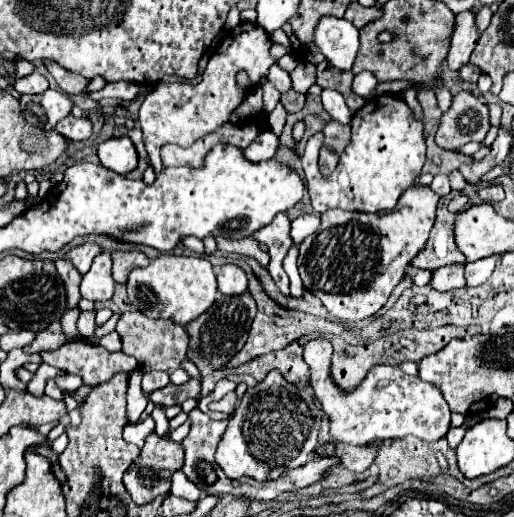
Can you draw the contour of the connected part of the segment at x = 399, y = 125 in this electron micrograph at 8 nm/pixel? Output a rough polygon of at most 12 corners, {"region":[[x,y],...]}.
{"region":[[396,94],[352,116],[328,178],[300,160],[314,212],[392,210],[424,166],[424,124]]}

